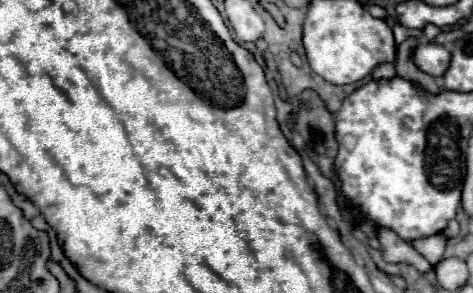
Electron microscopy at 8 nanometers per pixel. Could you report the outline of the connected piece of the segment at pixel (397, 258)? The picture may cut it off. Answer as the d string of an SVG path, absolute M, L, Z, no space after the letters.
M380 227L378 229L378 239L382 243L382 253L384 253L384 259L390 261L390 263L408 263L408 265L414 265L420 273L426 273L430 271L430 263L424 261L424 257L420 257L412 245L402 239L398 233L394 233L392 229L386 229L386 227Z

